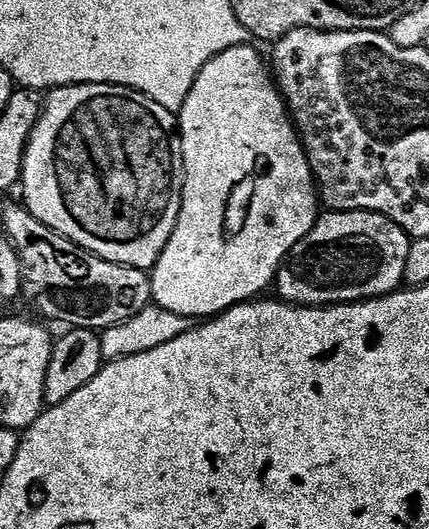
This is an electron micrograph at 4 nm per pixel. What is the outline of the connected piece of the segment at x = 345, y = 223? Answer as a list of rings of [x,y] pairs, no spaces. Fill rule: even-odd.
[[[326,211],[324,214],[318,215],[316,226],[307,234],[307,238],[303,238],[303,242],[299,242],[289,252],[285,263],[277,272],[275,281],[276,295],[287,304],[302,304],[305,308],[325,308],[329,304],[353,304],[356,300],[375,300],[378,296],[387,296],[391,292],[396,292],[402,287],[405,275],[403,274],[403,266],[407,266],[407,250],[411,243],[410,236],[402,230],[395,222],[391,222],[391,218],[387,218],[378,212],[331,212]]]

